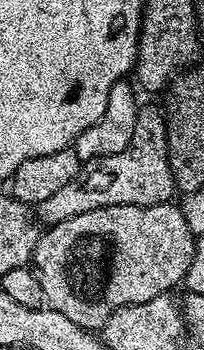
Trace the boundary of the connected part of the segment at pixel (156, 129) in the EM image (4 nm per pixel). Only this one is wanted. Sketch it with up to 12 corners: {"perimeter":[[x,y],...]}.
{"perimeter":[[143,104],[128,147],[85,162],[36,206],[49,227],[175,193],[163,110]]}

